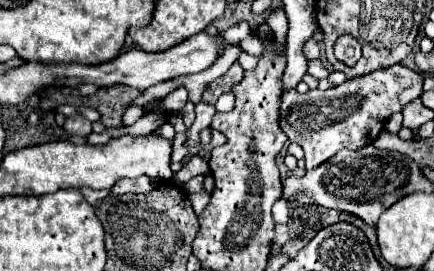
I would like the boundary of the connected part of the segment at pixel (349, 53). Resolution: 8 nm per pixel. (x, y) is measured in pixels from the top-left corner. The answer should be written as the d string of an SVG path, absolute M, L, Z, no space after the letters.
M340 36L336 40L336 46L334 46L334 52L336 52L336 58L340 62L344 62L346 66L354 66L362 54L360 50L360 44L354 36Z

